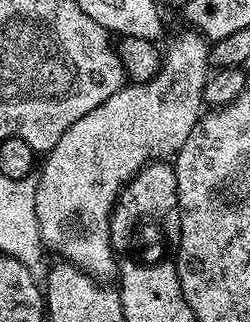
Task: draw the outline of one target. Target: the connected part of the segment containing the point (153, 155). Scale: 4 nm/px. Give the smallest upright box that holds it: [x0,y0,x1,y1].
[35,29,211,281]

